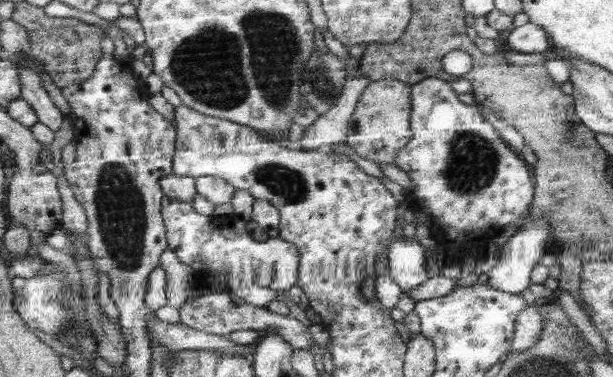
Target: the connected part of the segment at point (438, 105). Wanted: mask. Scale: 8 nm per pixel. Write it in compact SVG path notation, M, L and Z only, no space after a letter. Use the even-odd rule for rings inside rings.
M428 77L412 86L411 99L412 138L399 152L395 163L412 181L413 193L408 193L407 200L416 222L422 224L423 221L435 235L442 234L442 238L446 234L476 234L479 244L494 237L501 227L519 223L535 194L528 168L516 158L514 150L498 138L476 104L460 102L461 97L451 82L440 77Z

